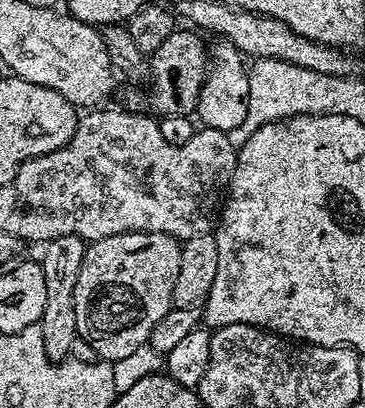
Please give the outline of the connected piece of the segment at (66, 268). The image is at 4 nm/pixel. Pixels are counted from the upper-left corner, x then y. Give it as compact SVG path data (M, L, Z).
M62 235L61 238L54 238L43 246L44 257L42 264L46 275L46 307L42 307L42 315L38 322L42 331L42 347L46 347L46 355L51 361L57 363L70 358L71 347L76 340L76 320L74 319L74 287L78 284L78 271L84 262L84 251L86 241L75 235Z

